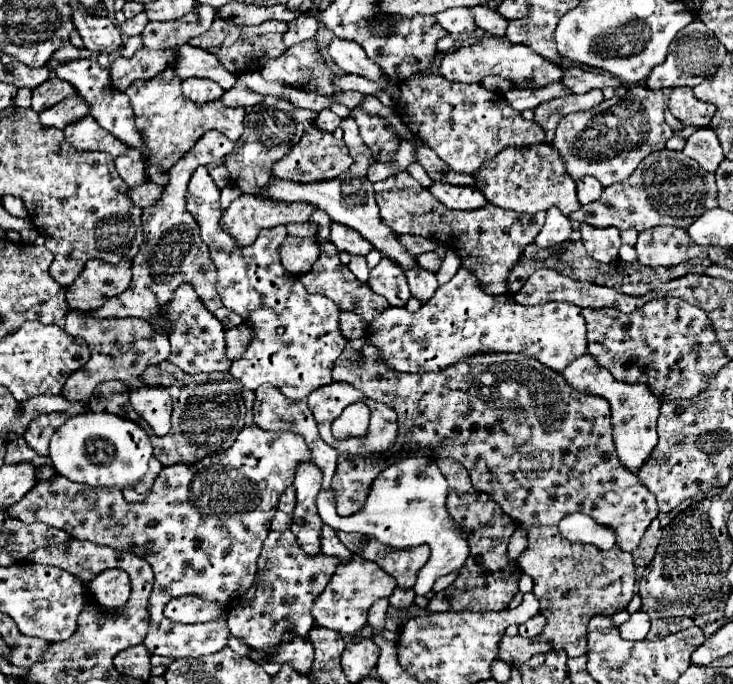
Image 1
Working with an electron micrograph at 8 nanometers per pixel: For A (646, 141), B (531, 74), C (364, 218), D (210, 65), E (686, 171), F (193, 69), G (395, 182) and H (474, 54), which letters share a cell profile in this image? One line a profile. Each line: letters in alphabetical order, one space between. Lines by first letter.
A
B H
C
D F
E
G

